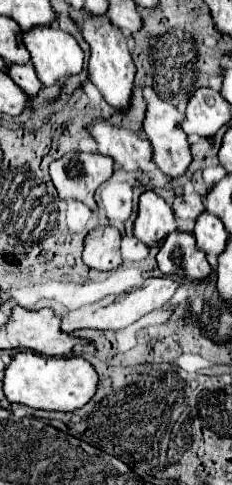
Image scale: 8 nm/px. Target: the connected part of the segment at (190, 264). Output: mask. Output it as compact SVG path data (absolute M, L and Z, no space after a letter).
M181 231L167 235L157 253L157 263L165 275L179 273L189 279L203 279L213 271L205 253L197 247L195 237Z

